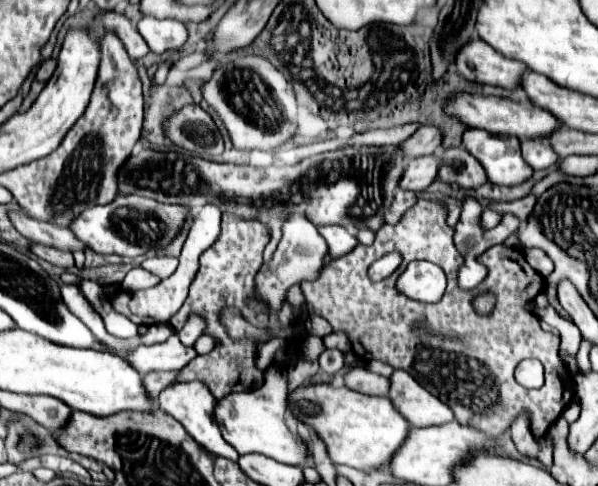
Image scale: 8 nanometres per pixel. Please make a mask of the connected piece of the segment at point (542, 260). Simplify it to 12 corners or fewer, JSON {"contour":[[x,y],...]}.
{"contour":[[537,249],[537,273],[547,277],[553,261],[545,251]]}

